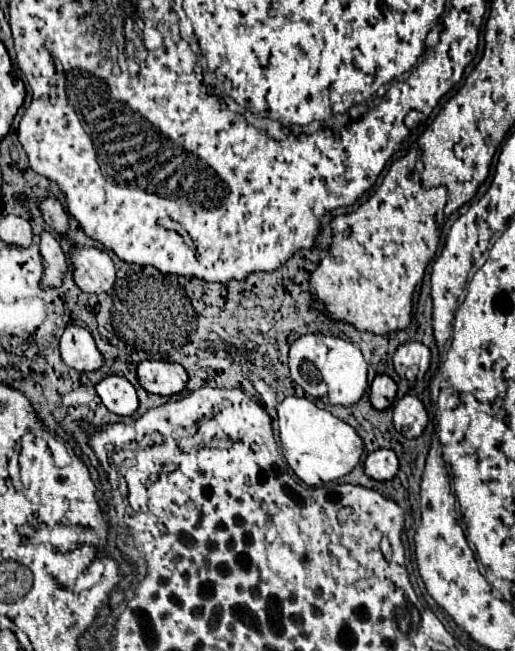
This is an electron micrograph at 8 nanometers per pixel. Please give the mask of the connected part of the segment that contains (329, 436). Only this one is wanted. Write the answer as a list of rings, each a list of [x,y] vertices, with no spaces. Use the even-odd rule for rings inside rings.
[[[288,396],[278,404],[278,430],[288,466],[308,486],[324,486],[352,472],[364,452],[364,444],[350,424],[318,408],[308,398]]]

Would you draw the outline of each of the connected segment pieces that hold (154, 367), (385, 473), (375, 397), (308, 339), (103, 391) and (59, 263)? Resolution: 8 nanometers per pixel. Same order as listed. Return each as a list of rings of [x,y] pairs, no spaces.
[[[140,362],[136,372],[140,386],[150,394],[174,396],[180,394],[188,384],[186,370],[176,362]]]
[[[374,450],[364,460],[364,472],[372,480],[390,480],[398,472],[398,458],[392,450]]]
[[[380,374],[370,386],[370,402],[376,410],[388,410],[396,398],[396,384],[390,376]]]
[[[324,334],[300,336],[290,346],[288,358],[292,380],[304,388],[304,392],[326,406],[352,406],[368,388],[368,364],[362,352],[350,342]]]
[[[106,376],[96,384],[102,404],[118,416],[134,416],[138,410],[138,396],[134,386],[120,376]]]
[[[44,232],[40,236],[40,254],[42,254],[44,264],[46,264],[46,270],[42,274],[40,286],[42,288],[58,288],[58,286],[62,286],[64,278],[66,278],[66,274],[70,270],[68,256],[62,250],[60,242],[50,232]]]

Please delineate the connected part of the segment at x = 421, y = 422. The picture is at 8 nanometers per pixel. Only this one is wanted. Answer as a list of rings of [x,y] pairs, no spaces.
[[[404,396],[394,404],[394,428],[406,438],[418,438],[426,424],[428,414],[416,396]]]

